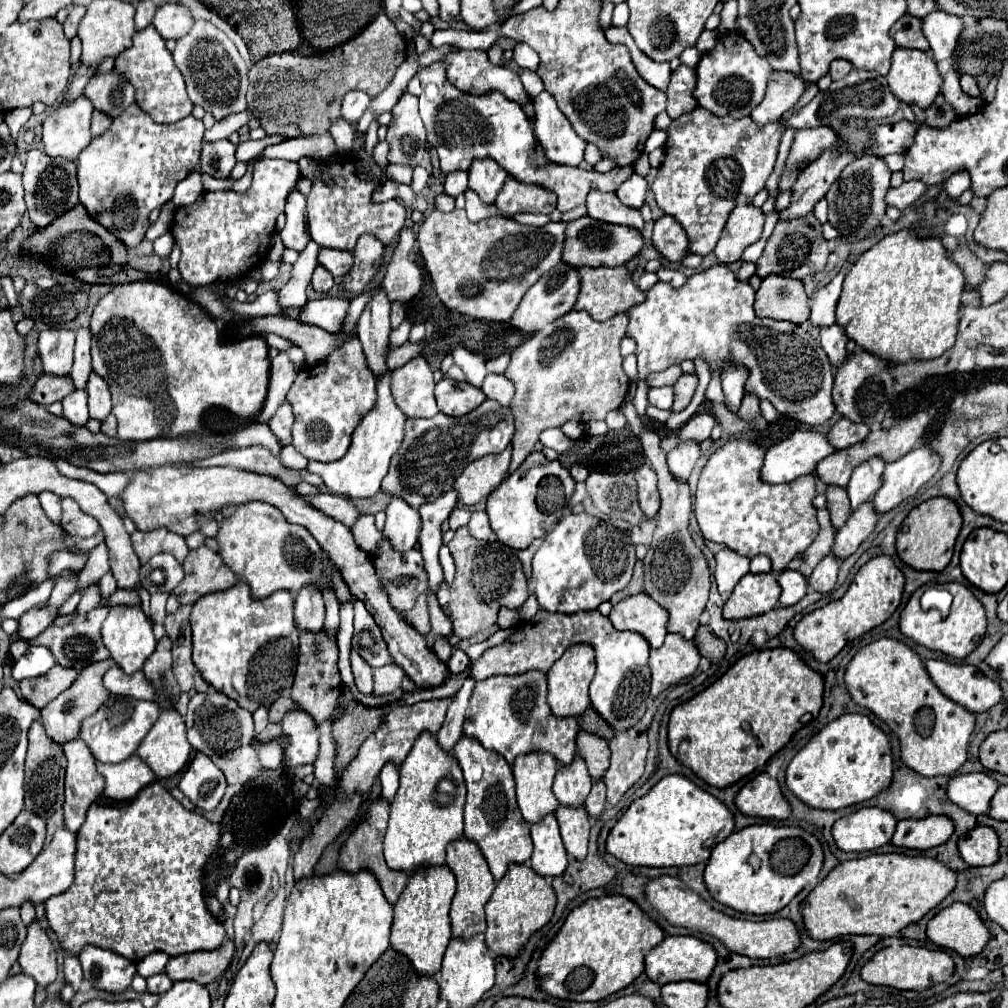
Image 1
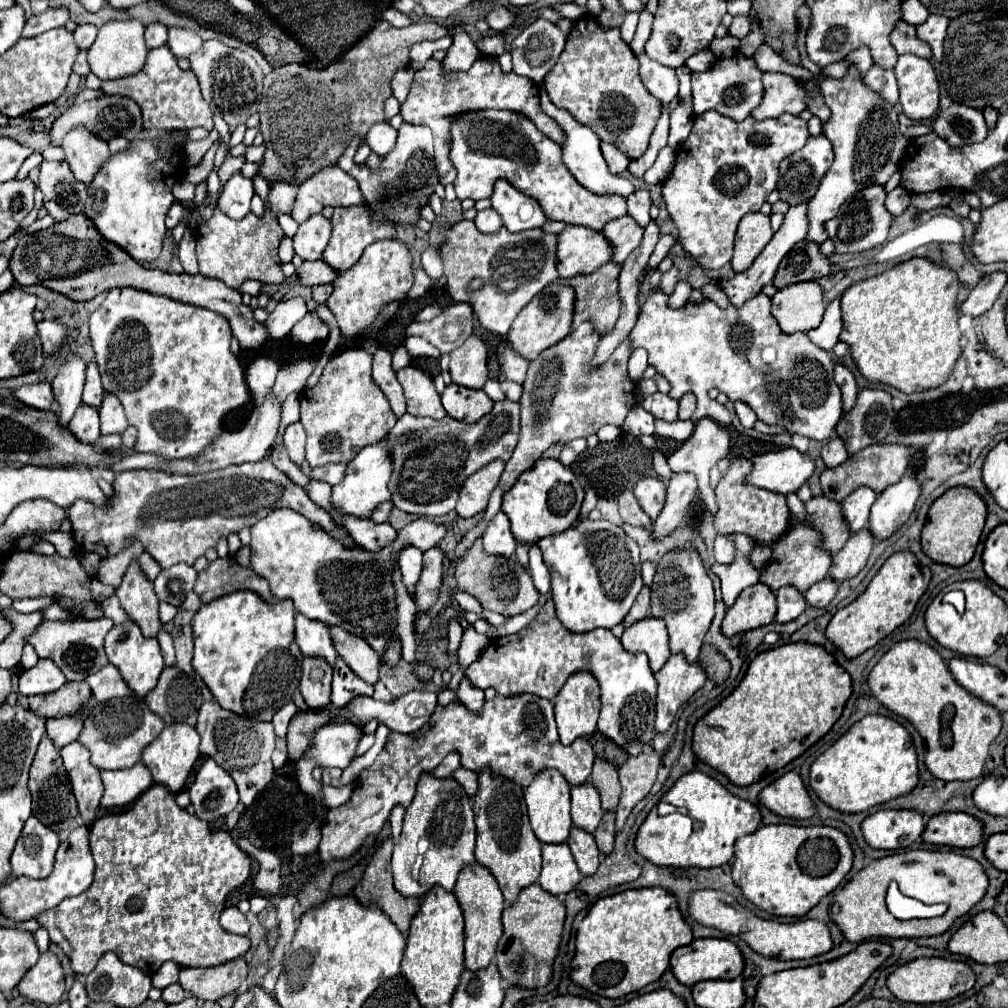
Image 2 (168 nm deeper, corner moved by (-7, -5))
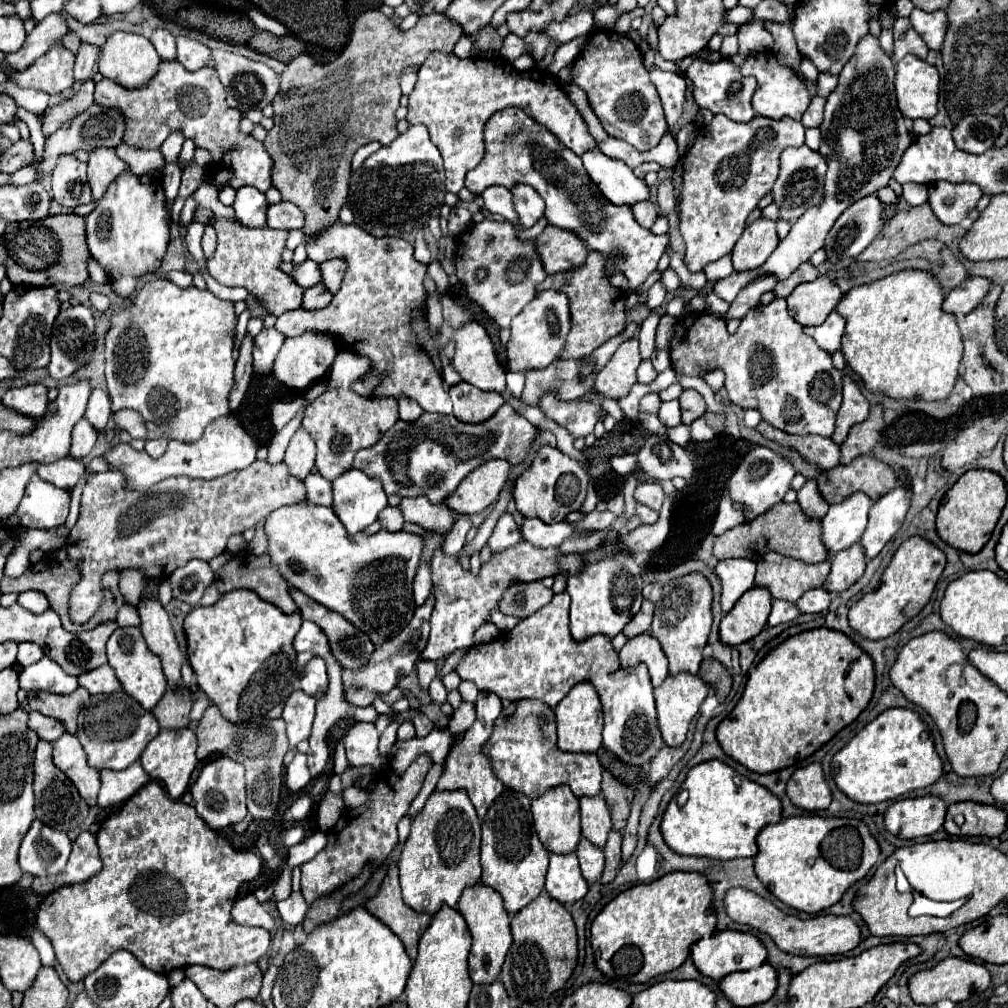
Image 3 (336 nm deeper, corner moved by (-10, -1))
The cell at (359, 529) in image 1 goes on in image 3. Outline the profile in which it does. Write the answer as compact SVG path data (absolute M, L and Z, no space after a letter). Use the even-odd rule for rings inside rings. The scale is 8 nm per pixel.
M418 661L416 663L416 669L418 669L418 683L420 683L420 687L422 689L428 689L428 685L430 685L430 681L438 675L438 671L436 671L436 663L432 663L432 661Z

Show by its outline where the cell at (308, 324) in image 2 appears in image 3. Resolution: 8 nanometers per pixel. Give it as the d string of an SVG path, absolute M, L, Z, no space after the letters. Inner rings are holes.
M304 333L300 337L290 337L284 341L276 363L274 363L274 377L284 383L286 387L292 389L300 389L306 391L308 387L312 387L314 383L326 379L326 375L332 369L332 363L336 359L336 345L334 339L330 335L322 335L322 333Z

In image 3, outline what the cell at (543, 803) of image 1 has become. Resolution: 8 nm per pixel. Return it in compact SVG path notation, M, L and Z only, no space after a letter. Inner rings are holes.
M562 785L562 787L554 787L550 791L546 791L542 797L532 801L532 815L534 815L534 827L536 833L542 841L542 845L550 851L550 853L574 853L580 841L580 805L578 805L578 797L572 795L570 787Z

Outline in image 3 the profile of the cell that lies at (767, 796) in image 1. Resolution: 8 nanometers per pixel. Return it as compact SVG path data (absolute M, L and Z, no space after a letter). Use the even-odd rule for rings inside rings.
M820 763L800 767L788 781L788 797L806 811L822 811L832 803L832 791L824 779Z

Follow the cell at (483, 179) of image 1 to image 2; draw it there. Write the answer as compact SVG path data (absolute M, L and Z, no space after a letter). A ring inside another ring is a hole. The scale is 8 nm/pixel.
M499 179L495 183L493 195L489 199L491 207L503 219L503 227L507 227L509 231L525 231L543 227L547 223L547 217L541 211L539 203L517 191L511 183L505 183L505 179Z

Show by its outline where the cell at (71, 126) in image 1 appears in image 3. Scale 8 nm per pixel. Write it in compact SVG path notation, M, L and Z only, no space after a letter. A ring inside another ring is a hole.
M96 149L96 151L90 153L88 183L92 187L94 201L104 197L104 191L108 189L108 185L118 175L122 175L124 169L128 169L128 165L122 159L118 159L114 149Z

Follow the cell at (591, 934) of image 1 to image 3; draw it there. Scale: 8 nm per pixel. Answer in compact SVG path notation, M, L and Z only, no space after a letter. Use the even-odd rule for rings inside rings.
M674 871L674 873L668 873L652 883L640 883L640 885L634 885L626 891L622 891L616 899L612 899L604 909L602 913L594 919L592 923L592 947L594 947L594 959L596 959L596 967L614 983L646 983L658 975L664 975L668 971L674 971L678 969L686 957L690 955L690 947L692 943L696 943L698 939L702 937L708 937L716 931L716 911L712 909L712 901L714 901L714 895L712 895L712 889L708 887L708 879L704 879L704 875L696 875L694 871Z

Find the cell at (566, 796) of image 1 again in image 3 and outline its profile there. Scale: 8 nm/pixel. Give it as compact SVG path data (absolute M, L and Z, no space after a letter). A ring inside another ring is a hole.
M580 797L582 811L582 835L596 847L604 847L612 829L610 811L606 801L598 797Z

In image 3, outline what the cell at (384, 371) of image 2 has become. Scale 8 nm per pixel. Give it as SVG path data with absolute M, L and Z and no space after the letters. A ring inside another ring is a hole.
M402 397L402 399L398 401L398 407L400 407L400 419L406 421L406 423L416 421L416 419L424 413L424 409L422 409L416 401L406 399L406 397Z

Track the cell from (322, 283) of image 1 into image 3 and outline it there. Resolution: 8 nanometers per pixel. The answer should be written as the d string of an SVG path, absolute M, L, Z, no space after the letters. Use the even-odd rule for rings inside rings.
M318 283L318 285L314 285L314 287L304 291L302 307L308 309L308 311L316 311L316 309L326 307L330 301L332 301L332 293L328 293L322 283Z

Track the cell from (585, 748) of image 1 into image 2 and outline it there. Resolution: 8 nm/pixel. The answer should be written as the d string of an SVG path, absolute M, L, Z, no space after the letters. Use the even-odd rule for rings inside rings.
M595 757L593 771L591 771L591 783L597 787L601 795L603 809L615 809L619 803L619 795L621 795L617 767L601 757Z

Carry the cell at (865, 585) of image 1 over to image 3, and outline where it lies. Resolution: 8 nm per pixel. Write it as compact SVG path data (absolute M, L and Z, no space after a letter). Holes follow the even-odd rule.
M914 535L906 539L894 553L890 565L882 573L882 583L876 591L866 593L850 609L850 625L860 635L868 639L884 639L894 635L906 621L916 617L924 605L930 601L930 595L946 567L946 555L932 545L928 539Z

